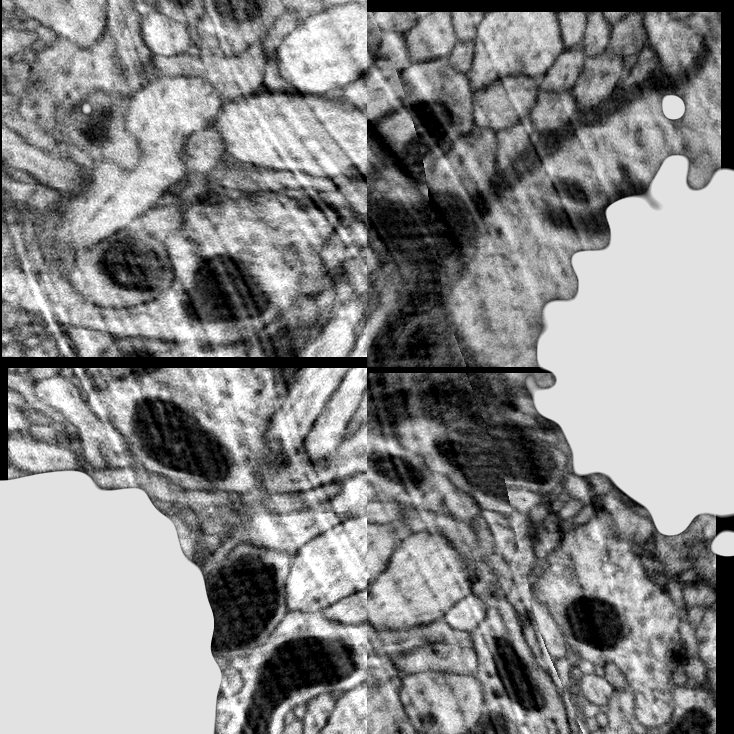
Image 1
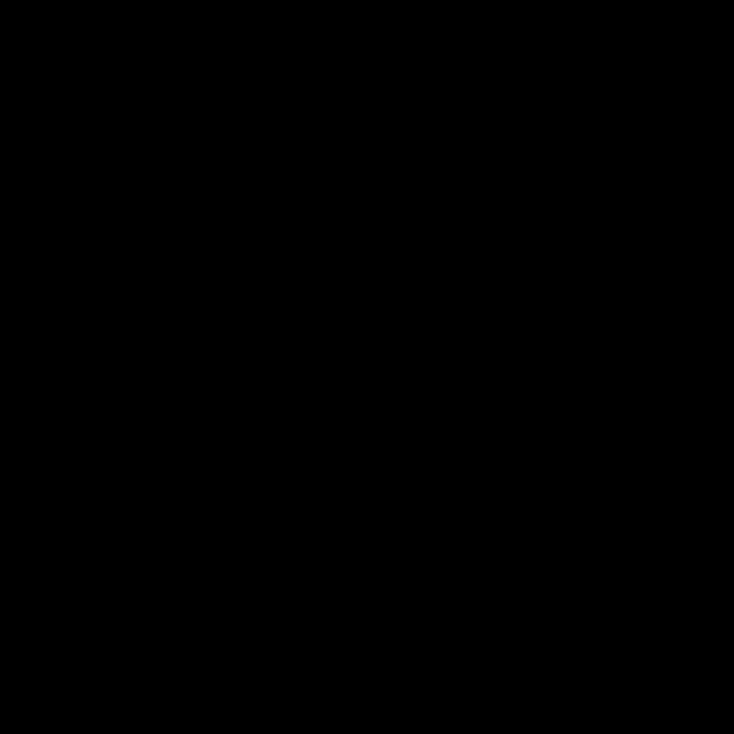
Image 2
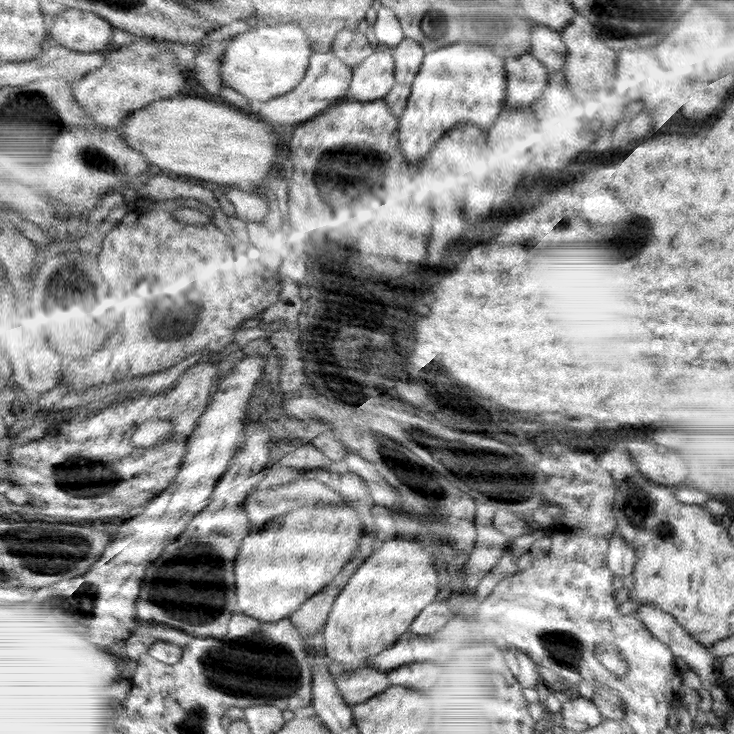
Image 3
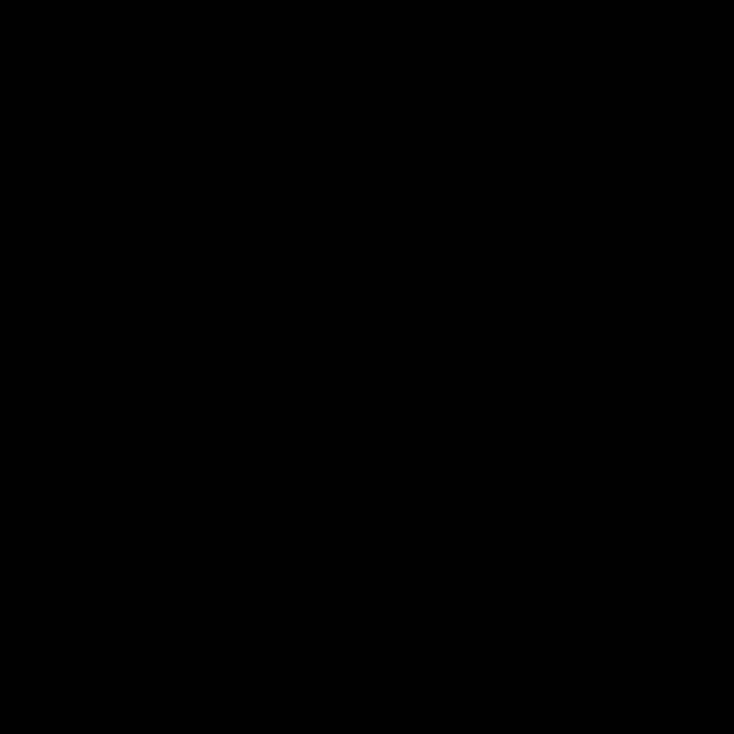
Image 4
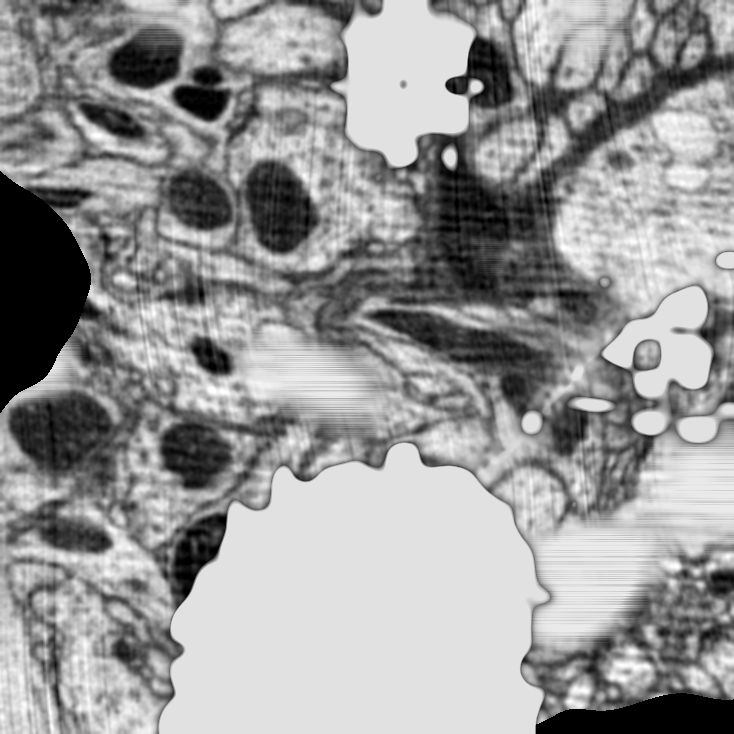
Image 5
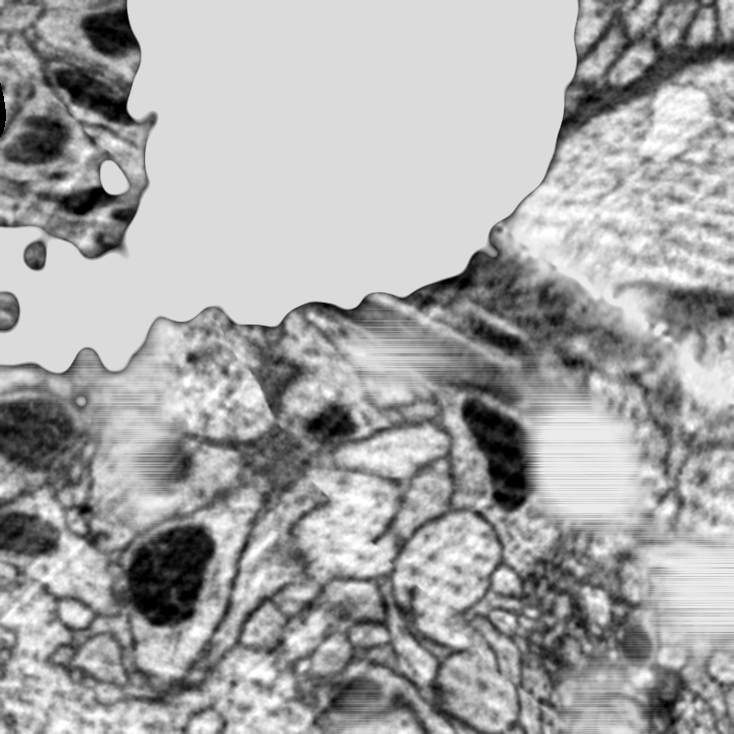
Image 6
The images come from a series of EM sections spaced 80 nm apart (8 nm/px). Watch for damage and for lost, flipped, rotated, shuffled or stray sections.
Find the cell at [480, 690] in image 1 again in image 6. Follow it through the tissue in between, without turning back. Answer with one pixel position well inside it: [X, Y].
[479, 689]

